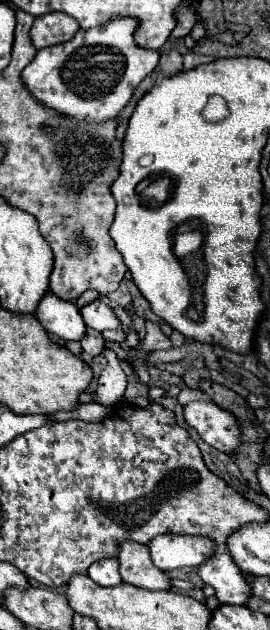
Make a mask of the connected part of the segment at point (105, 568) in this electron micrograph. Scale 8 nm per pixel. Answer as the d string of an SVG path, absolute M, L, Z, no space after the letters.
M103 558L91 564L89 576L101 586L117 586L121 582L119 574L119 560L117 558Z

